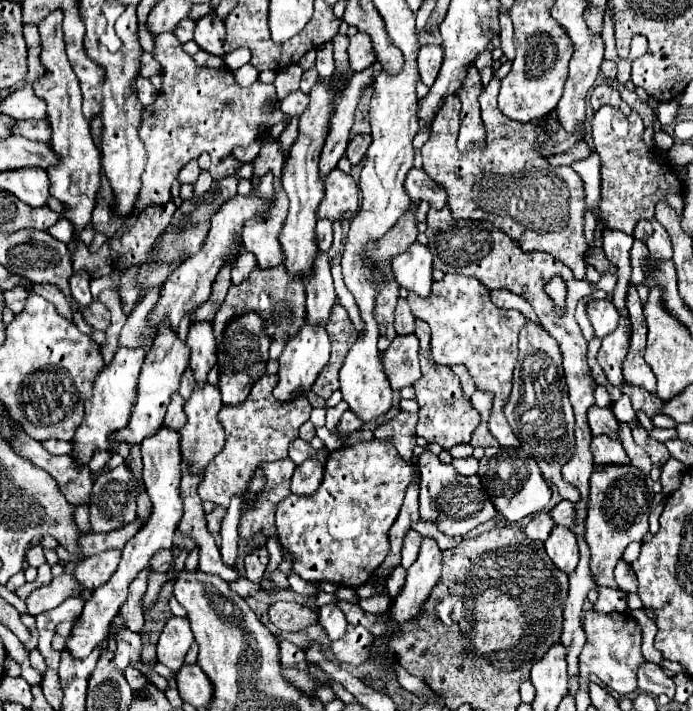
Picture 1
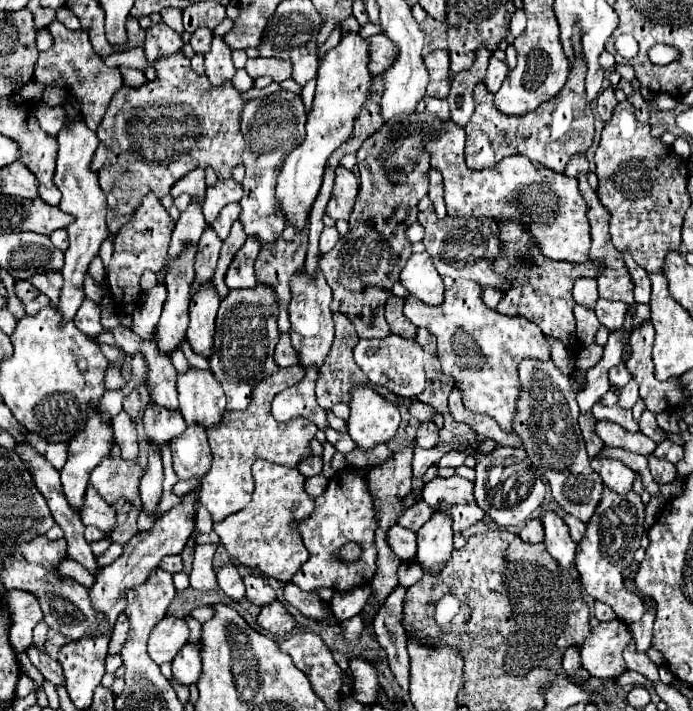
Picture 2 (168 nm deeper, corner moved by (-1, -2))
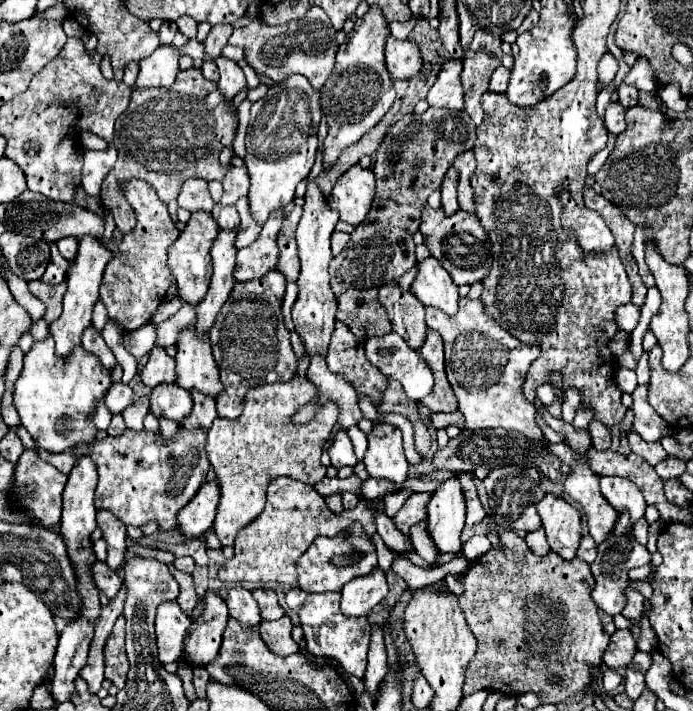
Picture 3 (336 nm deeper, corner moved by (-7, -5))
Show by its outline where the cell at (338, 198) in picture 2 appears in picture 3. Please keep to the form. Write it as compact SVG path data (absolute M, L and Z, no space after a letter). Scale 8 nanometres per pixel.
M351 166L333 186L329 206L341 214L341 220L357 226L365 220L375 196L375 176L371 168Z

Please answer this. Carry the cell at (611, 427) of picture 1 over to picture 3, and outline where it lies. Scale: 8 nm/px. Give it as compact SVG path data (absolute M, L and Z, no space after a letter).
M631 432L627 438L629 438L631 450L633 450L637 456L641 456L645 462L649 462L651 466L655 466L657 462L665 460L667 452L661 448L659 442L645 442L637 432Z

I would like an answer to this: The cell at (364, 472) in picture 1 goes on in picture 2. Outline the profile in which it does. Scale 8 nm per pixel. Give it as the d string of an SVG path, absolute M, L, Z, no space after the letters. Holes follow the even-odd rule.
M349 465L335 471L325 493L315 497L313 513L303 521L293 523L293 529L301 535L303 545L309 551L309 559L293 577L293 583L299 585L303 591L313 591L317 587L329 587L333 591L353 591L373 579L377 571L375 529L379 527L379 509L375 505L373 493L369 491L369 471L371 467L355 469ZM347 543L357 543L361 547L361 557L357 561L347 563L339 557L339 551Z

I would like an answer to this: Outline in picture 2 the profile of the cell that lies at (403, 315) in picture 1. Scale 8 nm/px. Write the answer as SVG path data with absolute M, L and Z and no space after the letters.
M391 295L387 299L387 305L385 305L385 317L387 317L387 323L391 327L391 333L395 335L401 335L405 339L415 339L415 331L417 327L411 325L411 321L407 321L405 313L403 313L403 299Z

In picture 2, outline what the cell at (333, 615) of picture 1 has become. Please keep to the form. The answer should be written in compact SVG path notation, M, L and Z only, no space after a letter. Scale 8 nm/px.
M365 585L363 589L355 589L355 591L351 591L351 593L339 593L339 591L337 591L335 597L333 597L331 603L329 603L333 617L335 617L339 623L343 623L343 621L351 619L353 615L361 613L361 609L365 607L369 595L371 595L371 589L369 589L367 585Z

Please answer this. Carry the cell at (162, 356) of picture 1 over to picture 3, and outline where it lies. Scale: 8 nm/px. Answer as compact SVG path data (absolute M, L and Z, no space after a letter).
M199 210L199 212L191 214L191 218L185 224L185 228L181 230L179 238L169 248L169 268L177 278L179 296L185 302L189 302L191 306L197 306L205 298L205 292L209 288L209 280L211 280L211 272L213 272L209 250L211 250L213 240L217 238L217 234L219 234L219 226L217 226L215 218L211 216L211 212Z

